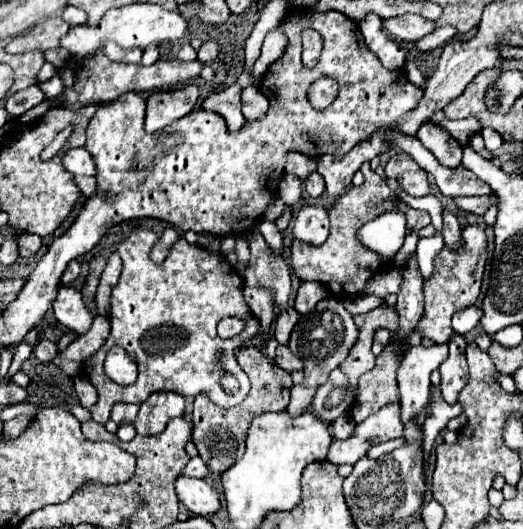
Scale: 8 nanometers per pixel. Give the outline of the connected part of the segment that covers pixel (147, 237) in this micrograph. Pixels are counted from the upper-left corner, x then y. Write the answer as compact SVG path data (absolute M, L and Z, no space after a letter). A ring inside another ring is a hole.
M137 228L117 248L123 260L123 270L117 286L111 292L111 332L107 342L83 362L81 370L83 376L97 388L99 400L91 408L91 416L99 424L105 424L109 420L113 404L141 404L153 392L159 390L177 392L181 396L207 394L211 402L215 402L221 408L237 406L249 394L249 378L239 368L233 350L235 346L243 346L257 334L259 320L251 316L243 300L243 282L239 274L229 270L227 264L223 264L221 254L209 254L199 246L187 244L183 238L171 248L163 264L155 264L149 258L149 252L155 242L155 232ZM227 316L247 318L247 326L241 334L223 340L217 336L217 324ZM113 344L123 346L129 358L137 364L137 382L131 386L119 386L113 380L109 380L103 372L105 354ZM223 372L231 372L239 380L239 394L229 396L223 392Z

